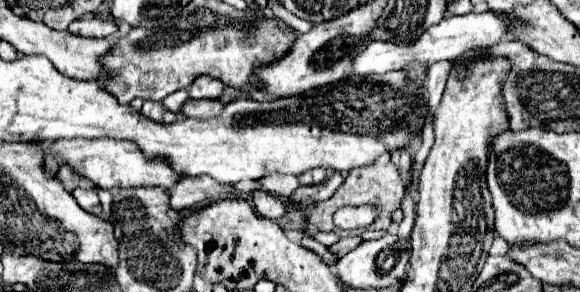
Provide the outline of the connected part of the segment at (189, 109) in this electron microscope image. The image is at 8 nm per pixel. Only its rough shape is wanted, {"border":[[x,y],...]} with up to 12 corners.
{"border":[[191,99],[183,107],[185,117],[211,119],[223,113],[219,99]]}

